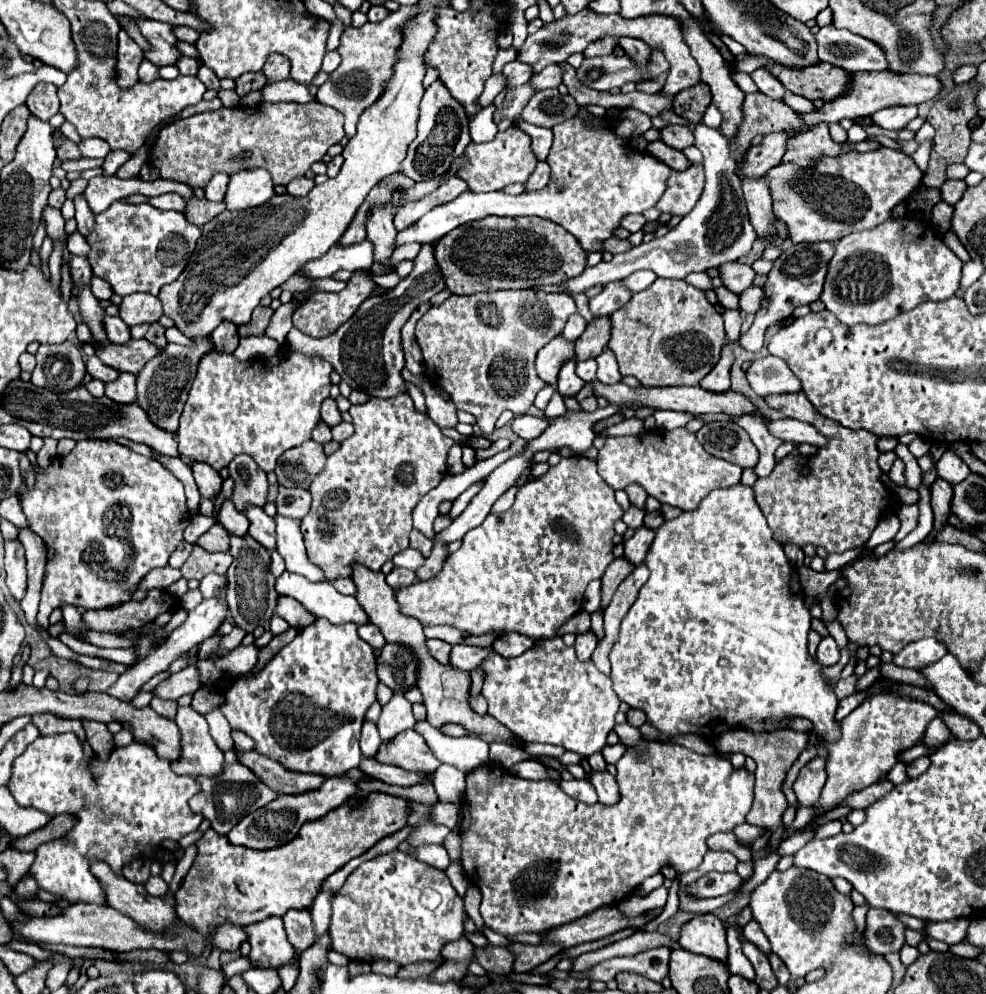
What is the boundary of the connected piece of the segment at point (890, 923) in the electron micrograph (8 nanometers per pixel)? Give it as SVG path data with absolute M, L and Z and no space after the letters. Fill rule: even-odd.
M869 909L865 943L873 953L887 955L891 951L899 951L905 943L903 931L905 925L893 913L885 913L885 909Z

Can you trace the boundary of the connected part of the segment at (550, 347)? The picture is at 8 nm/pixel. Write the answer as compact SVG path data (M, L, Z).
M563 337L551 339L551 341L537 353L537 359L535 359L537 375L539 375L545 383L555 385L555 383L557 383L557 373L559 373L563 361L567 361L567 359L571 359L571 357L575 357L573 343L571 343L571 341L565 341Z

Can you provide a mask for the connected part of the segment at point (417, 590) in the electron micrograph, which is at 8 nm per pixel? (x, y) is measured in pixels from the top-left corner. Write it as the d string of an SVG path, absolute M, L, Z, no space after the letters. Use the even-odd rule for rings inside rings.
M583 455L565 457L565 459L559 461L559 465L549 467L549 471L543 477L527 481L523 487L519 487L515 503L509 511L505 511L501 515L491 513L479 527L471 529L463 537L463 543L461 543L459 551L455 551L447 557L443 569L433 579L423 581L423 583L415 583L415 585L409 585L409 587L397 591L395 595L397 595L397 601L401 605L401 611L405 615L411 615L411 617L419 619L423 625L453 625L459 631L467 631L471 635L485 635L485 633L499 633L499 631L511 633L511 631L515 631L515 633L521 633L525 637L531 637L531 639L553 639L553 637L557 637L559 629L567 623L567 619L571 619L575 613L581 611L583 599L585 599L583 593L585 593L585 587L589 585L589 581L601 579L605 569L615 559L613 557L613 537L615 537L613 525L621 517L623 517L623 509L615 499L615 489L609 489L609 485L605 485L605 481L601 481L601 475L597 473L597 463L593 459L583 457Z

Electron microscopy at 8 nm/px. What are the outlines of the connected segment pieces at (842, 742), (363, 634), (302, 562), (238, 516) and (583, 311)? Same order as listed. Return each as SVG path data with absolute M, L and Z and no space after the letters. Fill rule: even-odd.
M879 693L863 701L841 721L841 739L829 747L827 757L827 783L823 787L821 799L815 803L823 811L839 805L849 793L861 791L887 773L903 749L921 743L925 725L937 715L935 707L929 703L899 697L895 693Z
M371 623L359 627L359 637L361 637L363 641L367 641L371 647L377 647L377 649L381 649L381 647L387 643L385 637L383 637L383 633L381 633L375 625L371 625Z
M277 515L277 551L285 559L287 571L295 571L309 581L321 581L325 579L325 573L321 573L321 567L317 567L305 549L303 535L299 531L299 521L287 519Z
M225 499L221 509L219 509L219 523L233 535L237 537L245 537L247 535L247 529L249 529L249 519L235 509L233 505L233 499Z
M566 293L568 295L571 295L577 304L577 312L588 322L592 321L594 319L594 315L591 314L588 307L588 298L585 293Z

